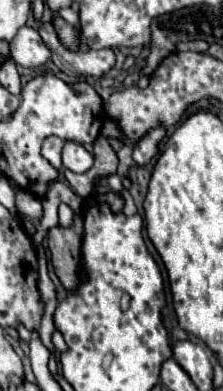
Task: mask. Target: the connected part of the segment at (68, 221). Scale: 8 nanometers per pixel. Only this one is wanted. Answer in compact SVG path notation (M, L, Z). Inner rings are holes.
M61 203L58 207L58 218L59 225L68 228L73 224L74 213L71 208L65 204Z

